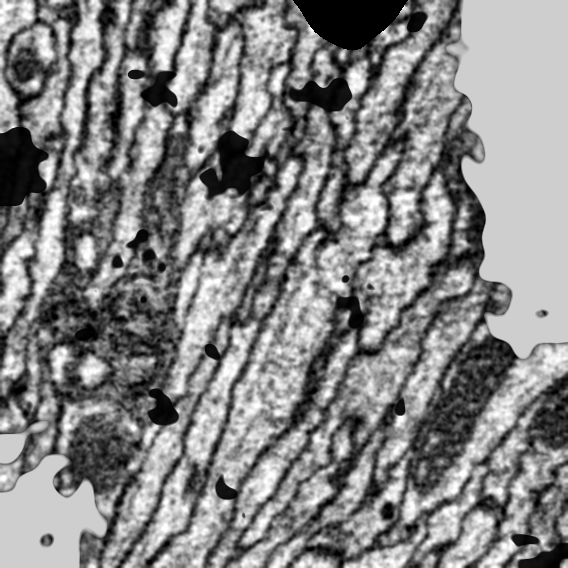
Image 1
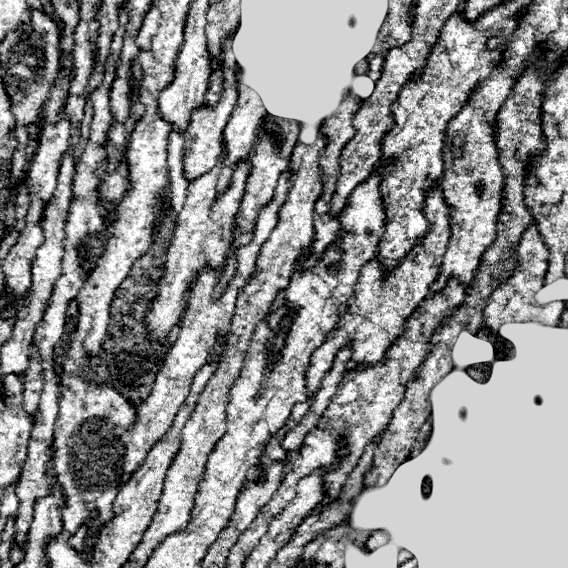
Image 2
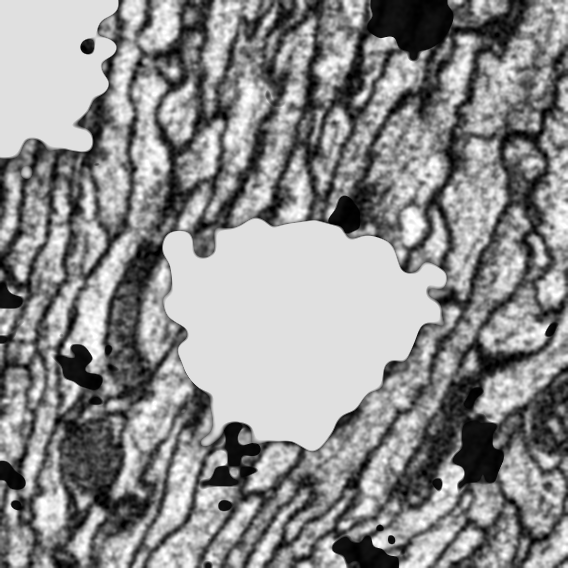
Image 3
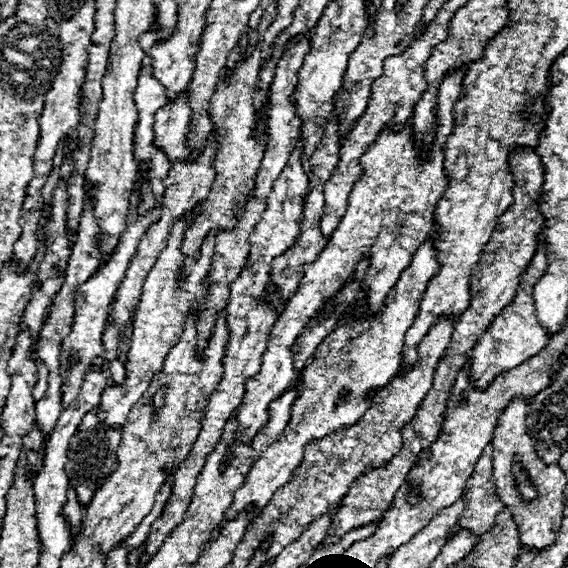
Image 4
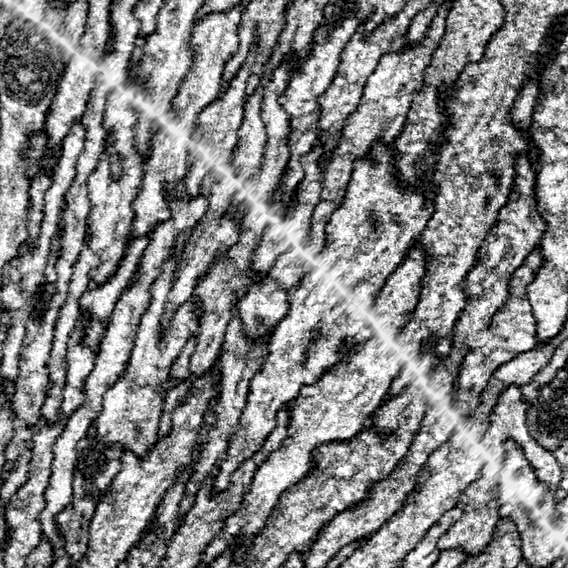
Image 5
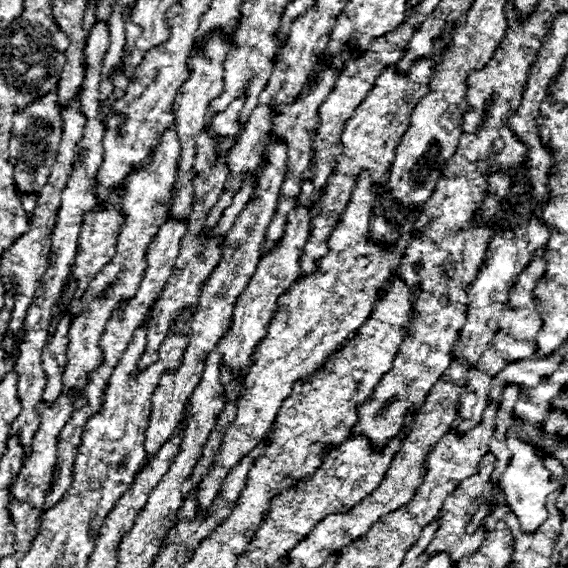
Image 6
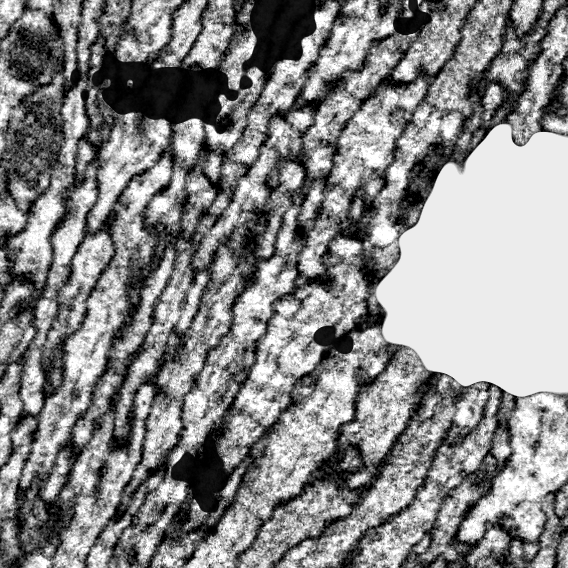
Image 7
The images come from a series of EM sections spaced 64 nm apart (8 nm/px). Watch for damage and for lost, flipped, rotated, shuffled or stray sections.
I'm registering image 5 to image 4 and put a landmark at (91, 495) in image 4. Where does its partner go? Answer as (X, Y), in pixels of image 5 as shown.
(95, 499)

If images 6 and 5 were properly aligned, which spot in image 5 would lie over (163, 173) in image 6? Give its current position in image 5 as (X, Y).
(167, 177)

